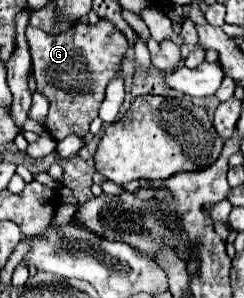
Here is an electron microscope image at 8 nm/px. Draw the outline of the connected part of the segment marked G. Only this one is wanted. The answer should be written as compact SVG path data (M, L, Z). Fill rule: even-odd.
M99 20L95 26L81 22L63 34L47 34L39 28L27 26L25 36L31 50L37 90L49 100L49 112L45 118L47 132L55 140L69 134L85 136L89 124L97 118L107 82L121 68L123 54L127 52L127 38L109 20Z

